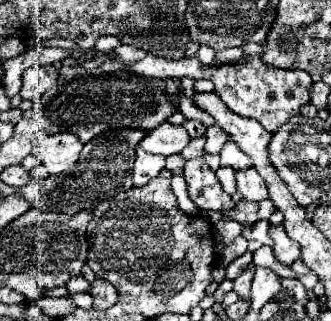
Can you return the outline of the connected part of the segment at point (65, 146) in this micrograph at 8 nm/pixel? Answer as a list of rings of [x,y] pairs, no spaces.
[[[73,133],[47,135],[39,139],[35,145],[37,157],[41,159],[41,163],[47,167],[51,175],[57,175],[69,169],[79,159],[81,149],[83,149],[83,143]]]

